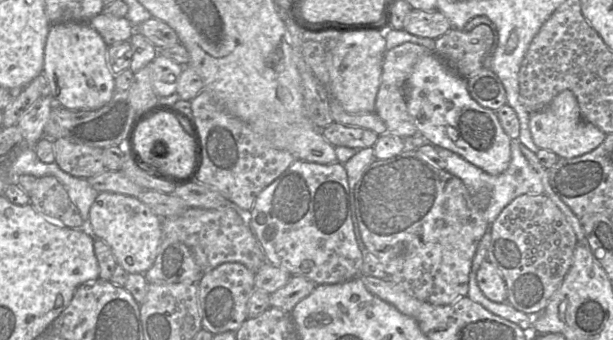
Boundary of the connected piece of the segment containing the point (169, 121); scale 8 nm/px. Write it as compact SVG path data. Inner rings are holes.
M165 112L138 121L129 141L133 153L145 163L167 173L183 177L195 175L201 166L201 151L197 139L196 125L190 119L186 120L192 128L192 134L183 128L177 116Z

